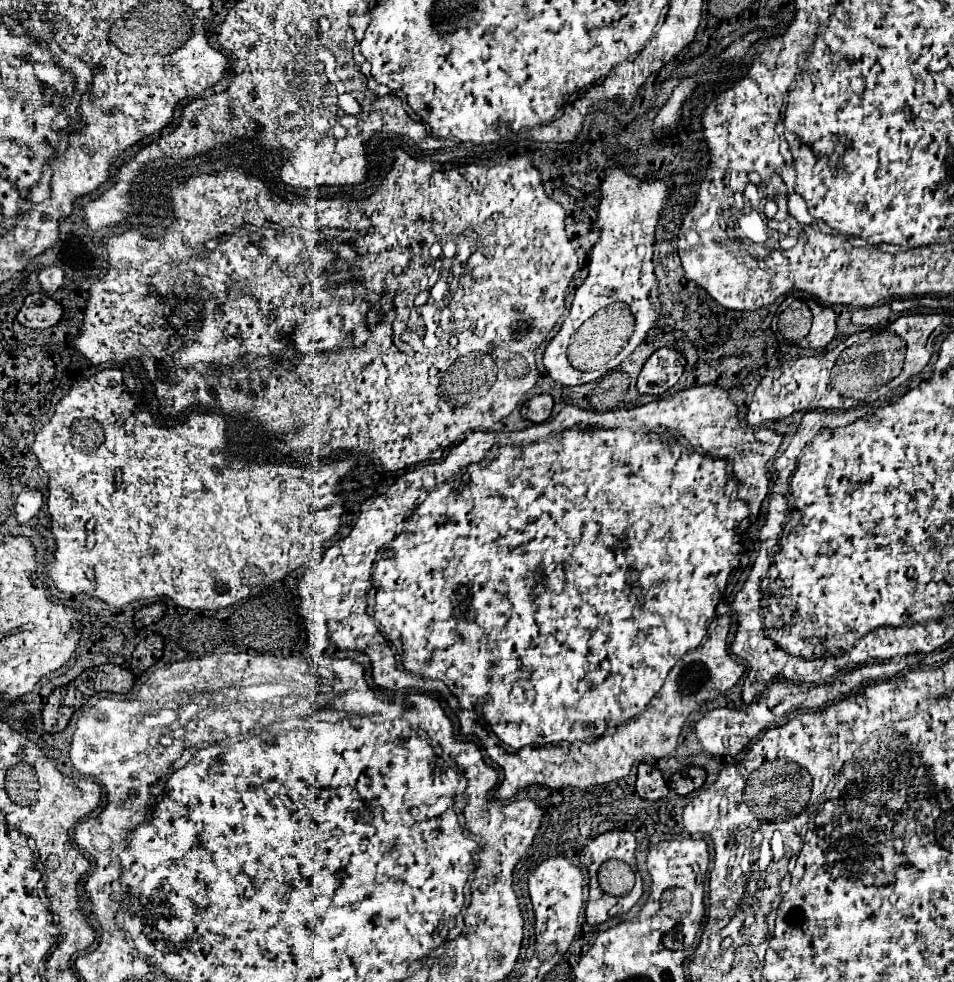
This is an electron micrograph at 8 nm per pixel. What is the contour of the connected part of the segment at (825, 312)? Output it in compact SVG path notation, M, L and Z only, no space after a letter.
M807 301L809 309L813 313L813 323L807 333L797 345L807 349L823 349L831 343L835 335L835 311L827 305L817 305L815 301Z

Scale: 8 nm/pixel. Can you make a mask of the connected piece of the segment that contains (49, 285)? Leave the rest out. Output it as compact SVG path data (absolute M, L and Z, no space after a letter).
M47 265L39 271L39 283L43 287L45 293L55 293L61 285L63 285L63 269L55 267L55 265Z

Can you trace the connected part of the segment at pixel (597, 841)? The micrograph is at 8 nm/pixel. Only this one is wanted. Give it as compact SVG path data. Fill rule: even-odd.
M607 831L595 837L581 853L579 861L589 873L589 883L597 877L597 869L607 859L619 859L635 869L635 837L629 831Z

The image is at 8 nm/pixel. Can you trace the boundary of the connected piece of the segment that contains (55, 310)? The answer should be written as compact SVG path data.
M31 293L25 297L23 307L17 313L17 321L31 329L53 327L63 315L63 307L45 293Z

